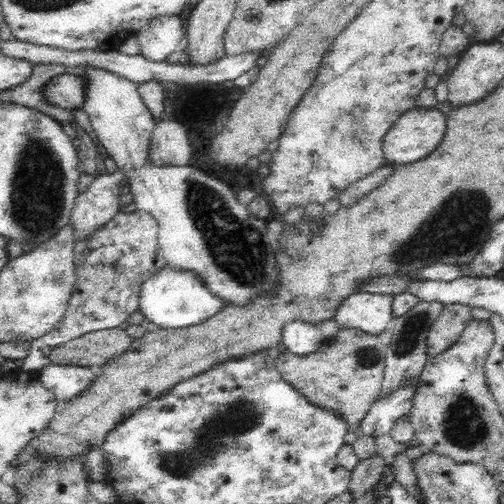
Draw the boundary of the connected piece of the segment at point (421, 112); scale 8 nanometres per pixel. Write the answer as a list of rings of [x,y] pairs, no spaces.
[[[415,107],[402,114],[384,135],[382,139],[384,156],[392,164],[404,165],[408,162],[416,162],[438,148],[438,144],[444,138],[444,132],[446,132],[446,116],[438,112],[438,108]]]

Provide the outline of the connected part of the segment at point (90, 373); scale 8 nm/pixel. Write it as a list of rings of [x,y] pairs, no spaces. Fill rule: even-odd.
[[[50,363],[39,372],[40,382],[56,395],[59,402],[70,402],[94,384],[102,369],[98,366],[79,367]]]

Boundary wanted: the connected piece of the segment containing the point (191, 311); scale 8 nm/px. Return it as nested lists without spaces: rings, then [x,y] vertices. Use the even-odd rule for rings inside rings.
[[[168,265],[142,285],[138,302],[144,318],[158,325],[158,328],[166,330],[196,326],[212,318],[224,306],[222,300],[216,300],[216,296],[212,296],[198,275],[190,271],[174,271]]]

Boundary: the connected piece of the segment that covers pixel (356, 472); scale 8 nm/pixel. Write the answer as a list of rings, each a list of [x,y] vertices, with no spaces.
[[[378,453],[359,461],[350,472],[351,482],[348,488],[353,496],[352,501],[356,500],[358,496],[362,496],[364,492],[368,492],[381,480],[385,465],[384,458]]]

